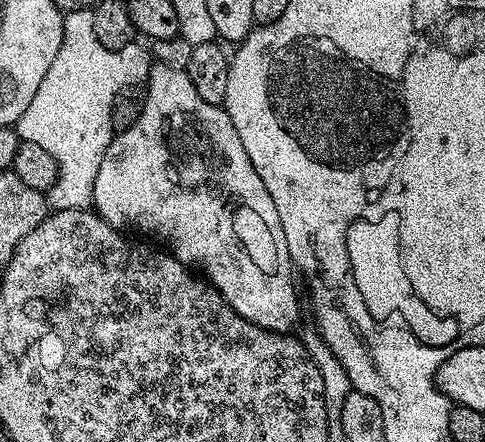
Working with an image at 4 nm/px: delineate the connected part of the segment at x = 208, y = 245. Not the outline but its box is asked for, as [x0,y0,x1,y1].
[92,62,300,334]

